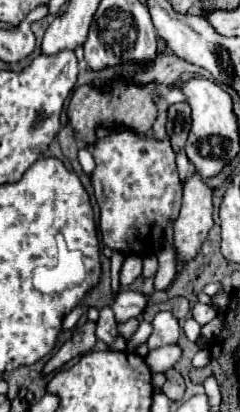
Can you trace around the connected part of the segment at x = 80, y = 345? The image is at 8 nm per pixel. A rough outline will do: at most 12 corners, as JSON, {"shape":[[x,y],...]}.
{"shape":[[85,322],[43,366],[41,374],[61,368],[95,346],[95,322]]}

